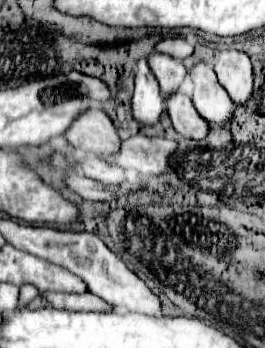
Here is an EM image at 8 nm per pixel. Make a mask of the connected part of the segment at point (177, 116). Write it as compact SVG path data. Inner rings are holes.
M176 92L174 96L166 98L166 108L168 108L168 116L174 124L174 130L186 138L192 140L202 140L208 132L208 124L206 120L200 118L200 114L194 110L194 104L190 100L190 96Z

